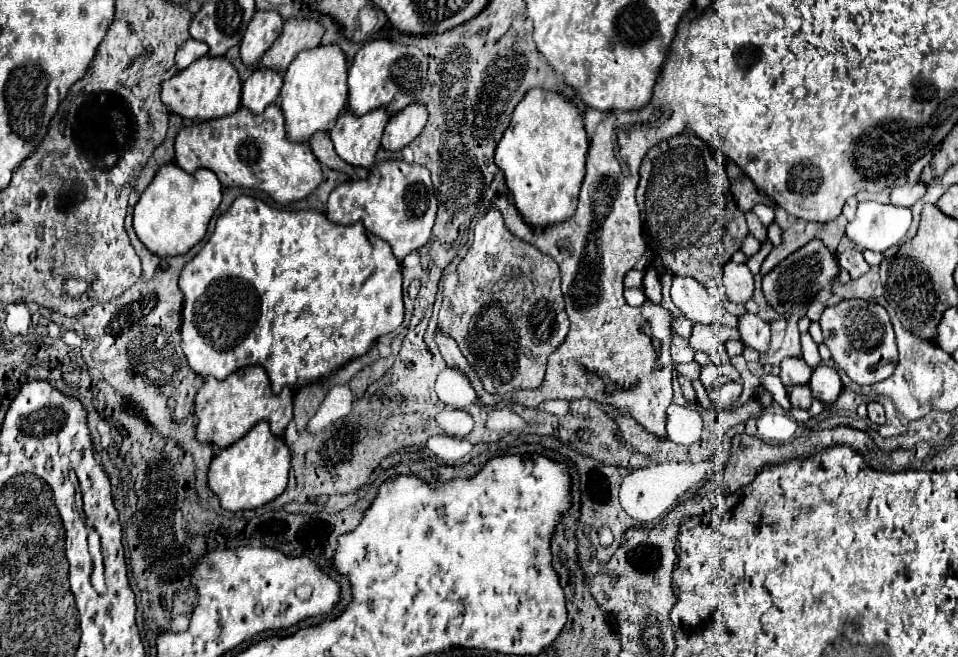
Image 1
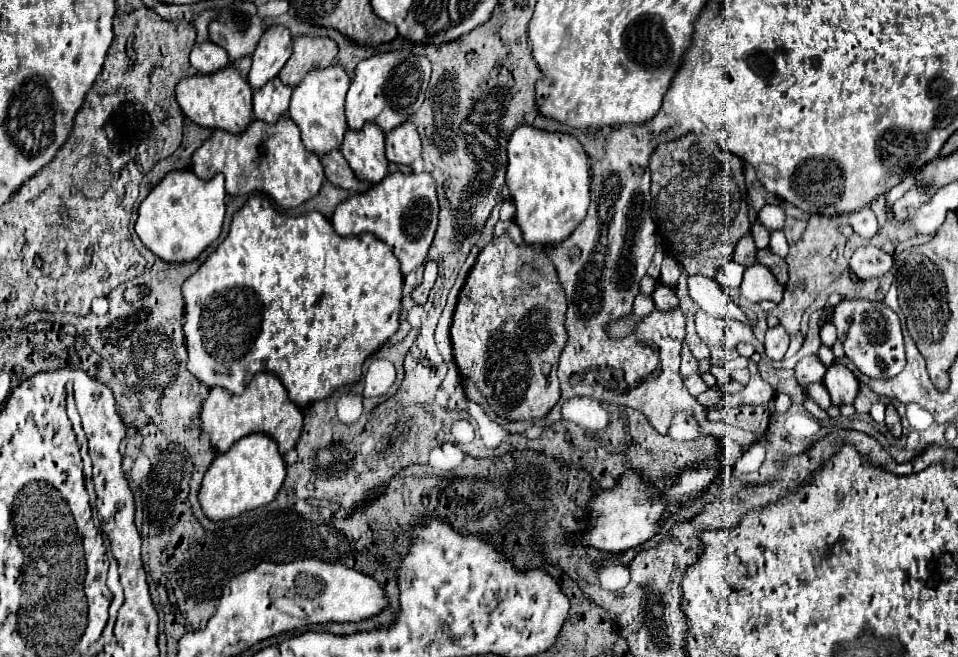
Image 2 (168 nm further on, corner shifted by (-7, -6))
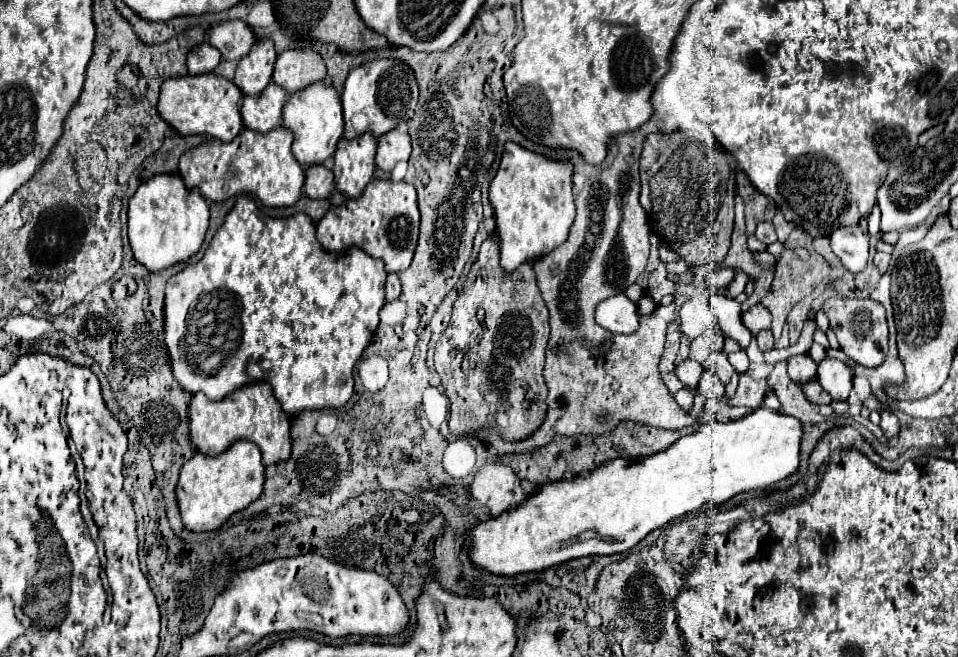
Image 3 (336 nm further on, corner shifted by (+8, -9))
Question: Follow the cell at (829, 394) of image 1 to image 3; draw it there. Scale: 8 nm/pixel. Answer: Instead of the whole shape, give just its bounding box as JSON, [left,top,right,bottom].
[816,358,852,402]

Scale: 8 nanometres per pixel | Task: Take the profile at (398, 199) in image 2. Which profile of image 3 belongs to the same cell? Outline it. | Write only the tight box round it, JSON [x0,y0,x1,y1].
[318,180,418,272]

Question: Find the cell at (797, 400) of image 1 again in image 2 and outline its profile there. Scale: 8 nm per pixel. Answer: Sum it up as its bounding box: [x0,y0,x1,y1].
[807,381,831,409]

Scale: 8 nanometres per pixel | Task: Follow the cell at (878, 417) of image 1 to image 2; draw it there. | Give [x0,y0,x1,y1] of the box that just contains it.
[885,405,901,437]

